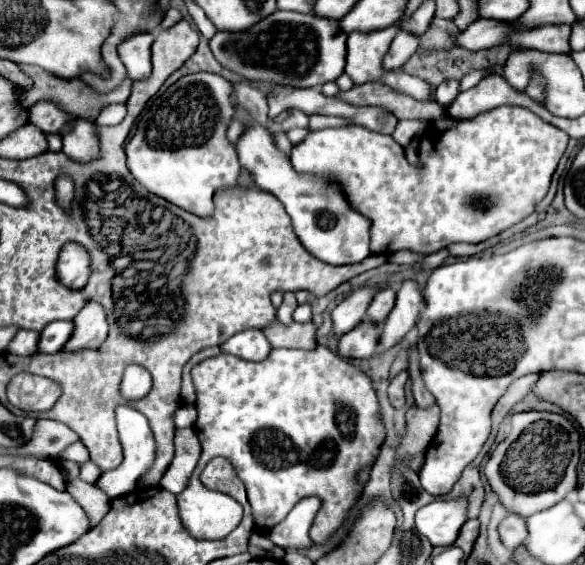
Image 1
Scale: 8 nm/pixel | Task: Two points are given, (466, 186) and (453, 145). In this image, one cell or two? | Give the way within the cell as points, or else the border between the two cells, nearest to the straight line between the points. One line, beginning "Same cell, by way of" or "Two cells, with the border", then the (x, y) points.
Same cell, by way of (465, 145)

